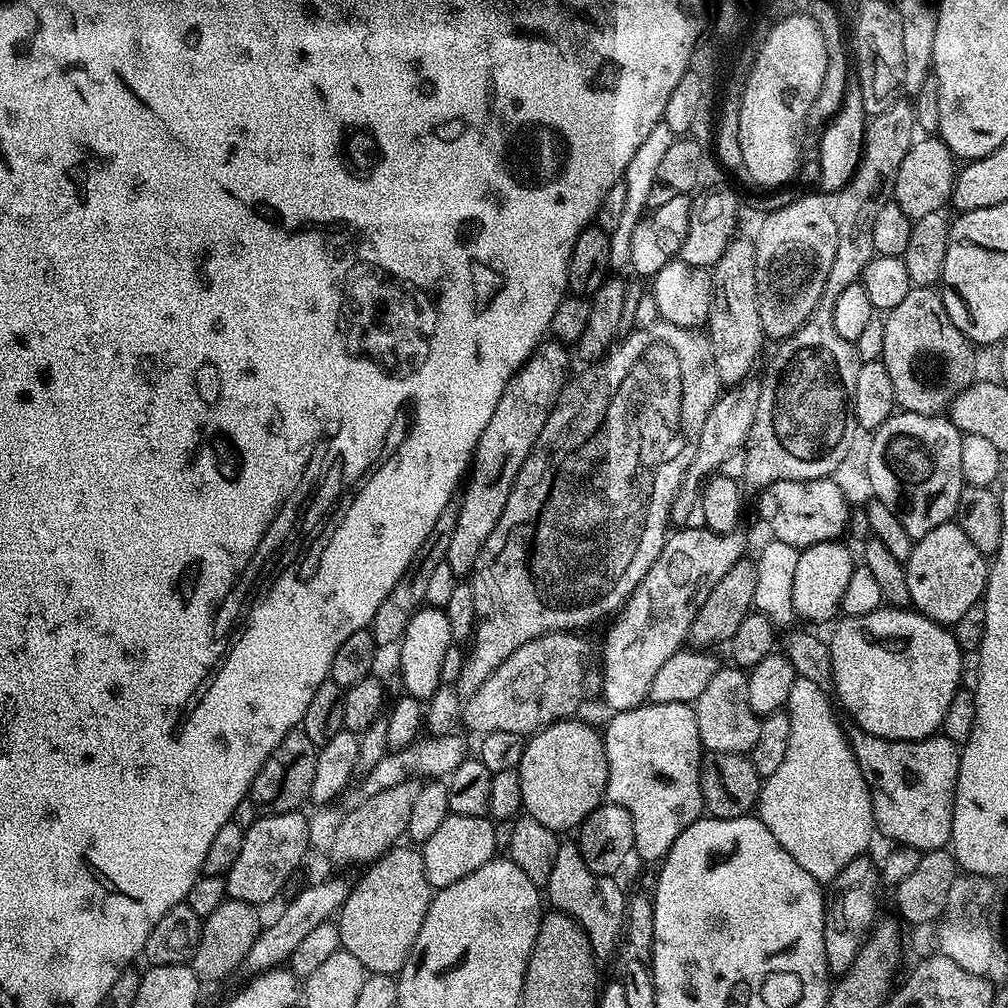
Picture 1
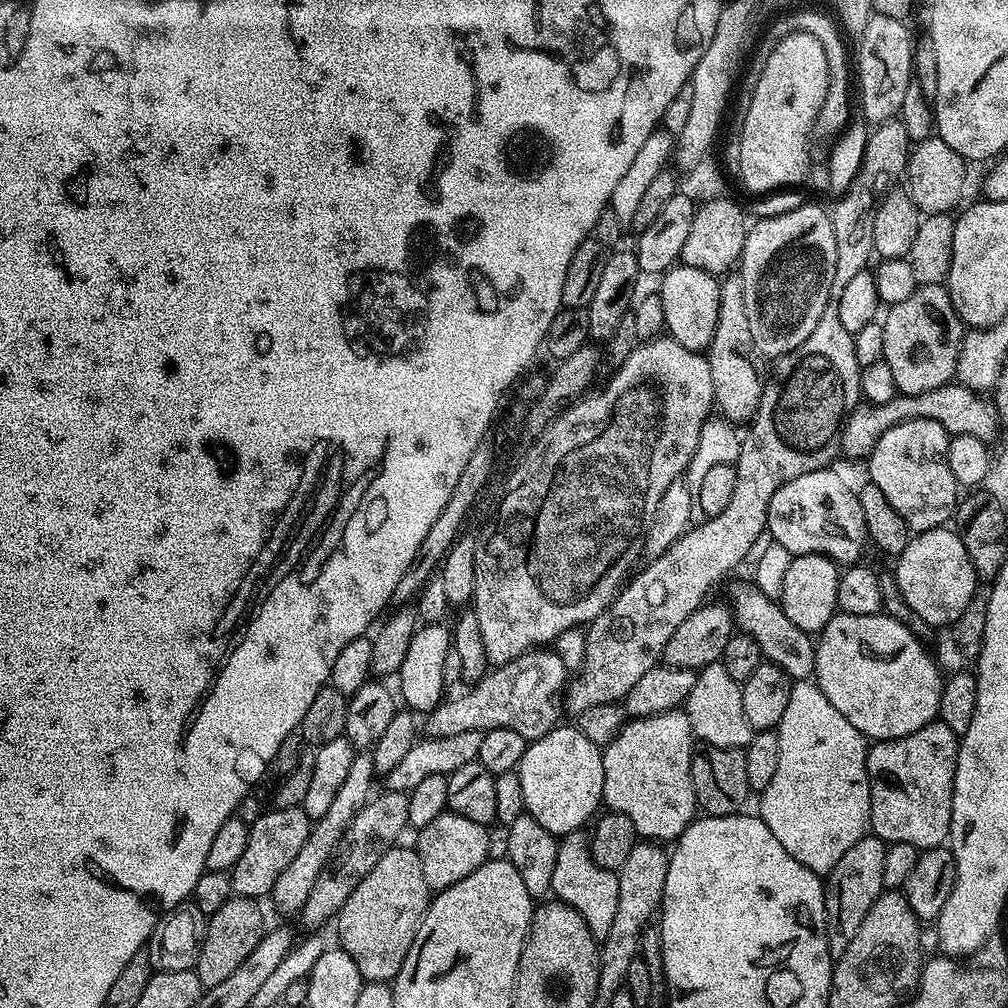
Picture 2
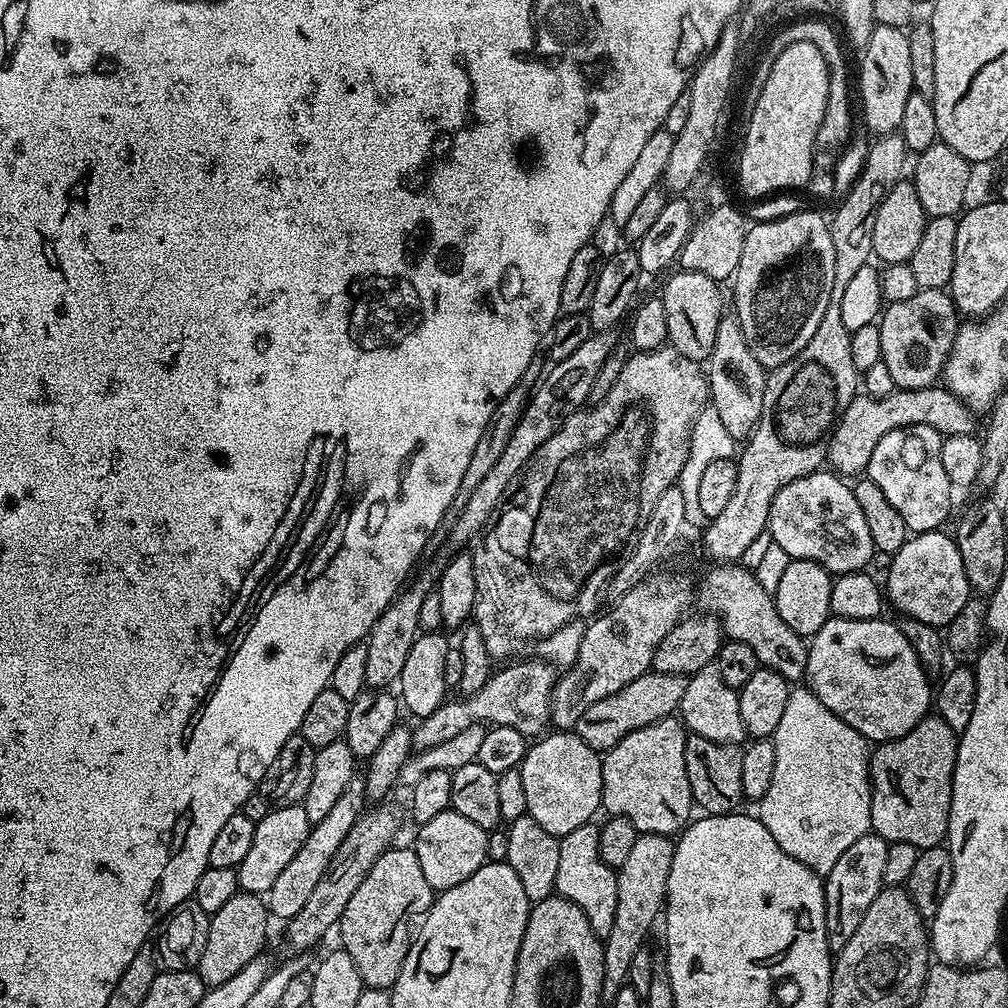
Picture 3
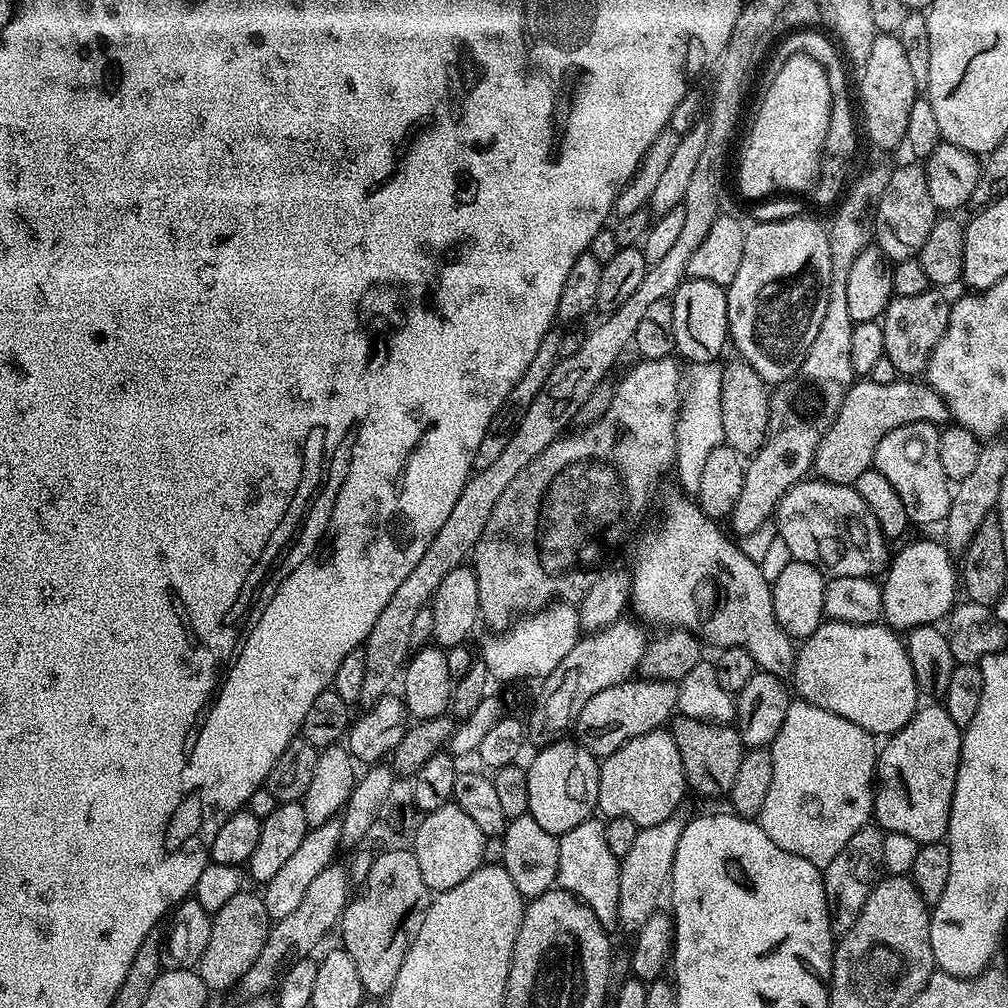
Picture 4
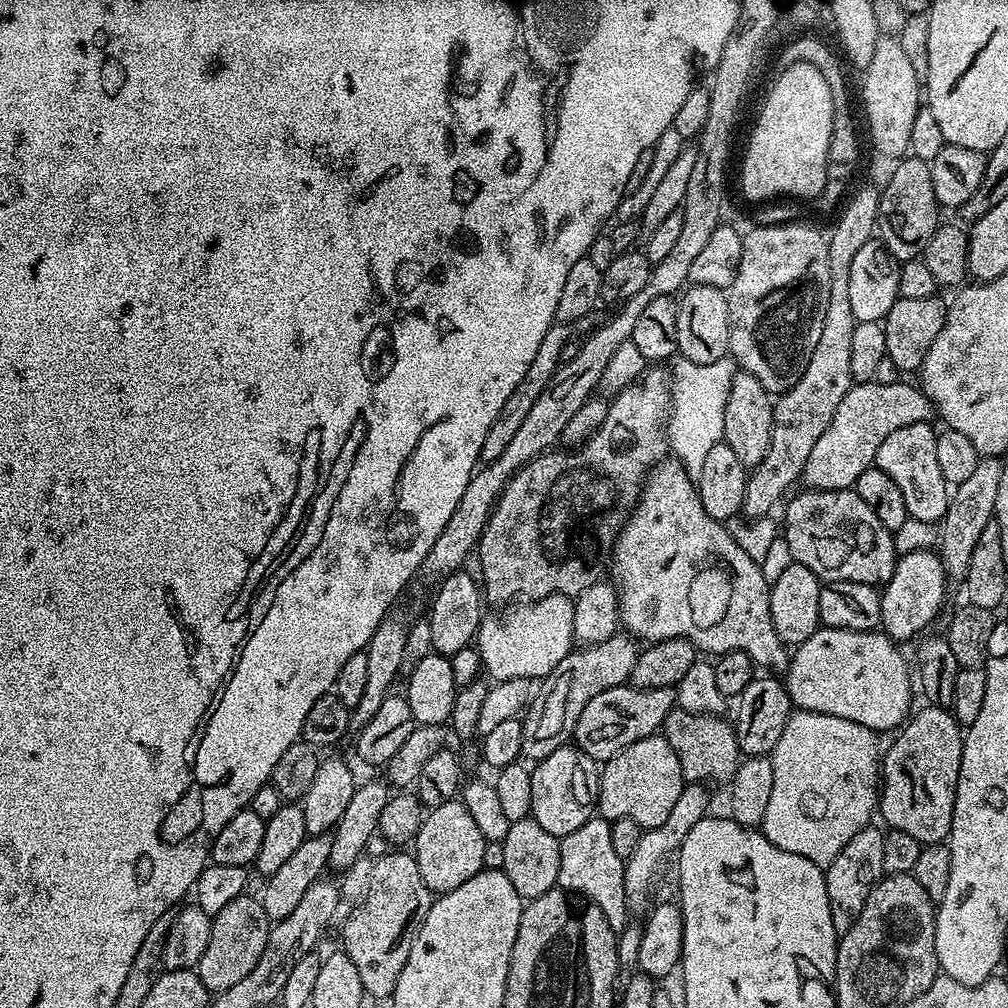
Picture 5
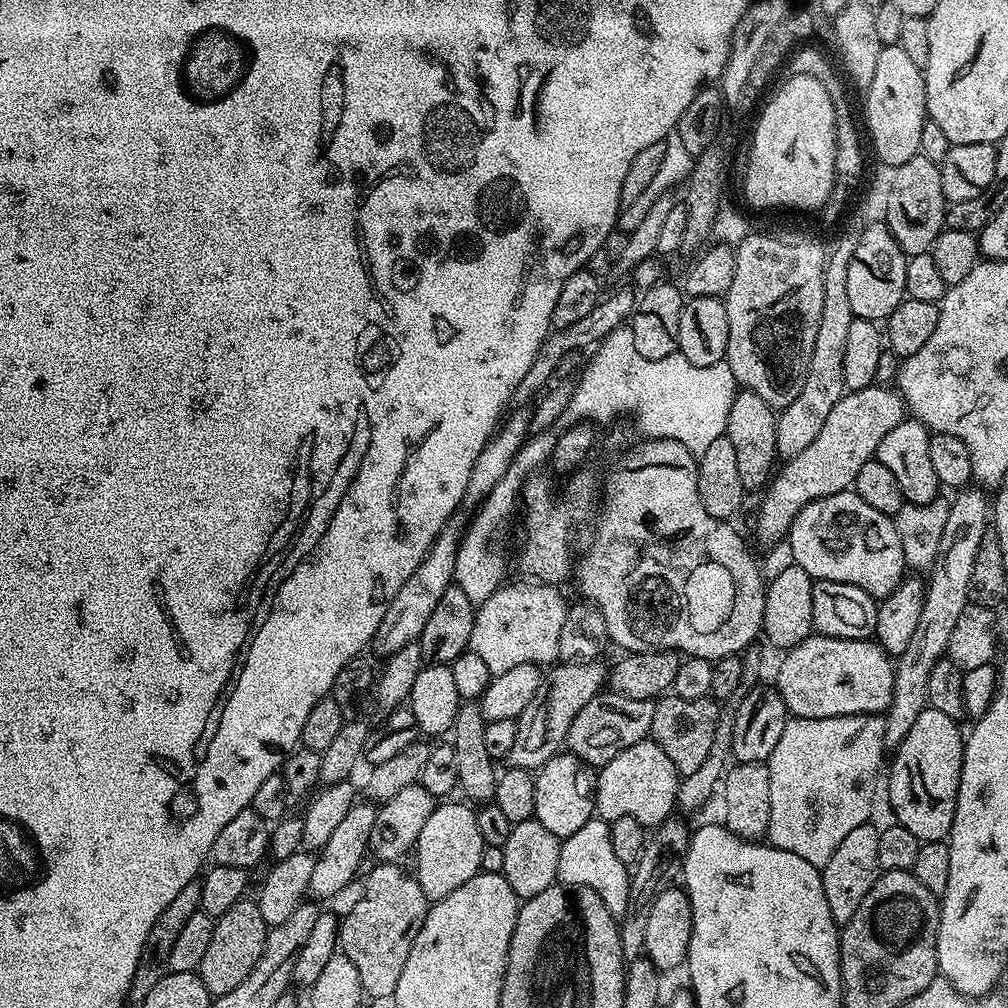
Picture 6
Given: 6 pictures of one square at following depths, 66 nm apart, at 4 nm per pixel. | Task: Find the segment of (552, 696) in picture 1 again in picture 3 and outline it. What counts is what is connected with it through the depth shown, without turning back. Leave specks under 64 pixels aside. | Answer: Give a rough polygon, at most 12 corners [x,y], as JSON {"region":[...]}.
{"region":[[519,660],[472,696],[445,699],[412,728],[415,751],[471,724],[549,727],[558,672]]}

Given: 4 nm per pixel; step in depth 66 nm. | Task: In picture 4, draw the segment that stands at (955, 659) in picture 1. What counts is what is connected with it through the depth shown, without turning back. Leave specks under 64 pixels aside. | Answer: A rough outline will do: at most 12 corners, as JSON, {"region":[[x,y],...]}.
{"region":[[884,622],[821,624],[795,695],[887,738],[922,693]]}

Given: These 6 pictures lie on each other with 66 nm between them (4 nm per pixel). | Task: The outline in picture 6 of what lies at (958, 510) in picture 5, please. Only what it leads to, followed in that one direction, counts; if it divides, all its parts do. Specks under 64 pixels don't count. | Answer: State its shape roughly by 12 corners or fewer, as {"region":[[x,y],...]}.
{"region":[[981,489],[949,503],[922,615],[895,659],[884,744],[894,750],[927,705],[930,671],[970,603],[990,526]]}

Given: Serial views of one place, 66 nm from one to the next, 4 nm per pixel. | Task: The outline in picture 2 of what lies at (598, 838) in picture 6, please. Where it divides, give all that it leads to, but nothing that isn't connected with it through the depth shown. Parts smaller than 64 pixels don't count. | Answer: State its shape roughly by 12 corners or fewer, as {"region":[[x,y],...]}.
{"region":[[589,837],[559,841],[552,892],[597,942],[618,911],[619,878]]}

